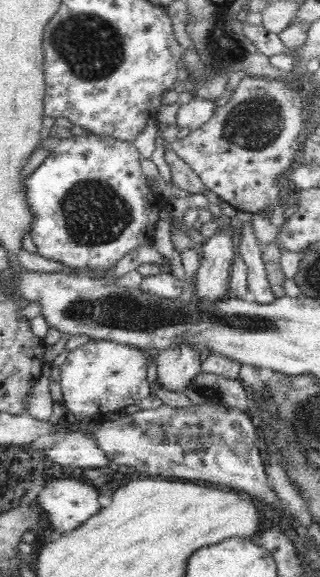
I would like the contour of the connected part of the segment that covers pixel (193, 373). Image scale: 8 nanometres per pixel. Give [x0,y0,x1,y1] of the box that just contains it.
[157,345,203,393]

